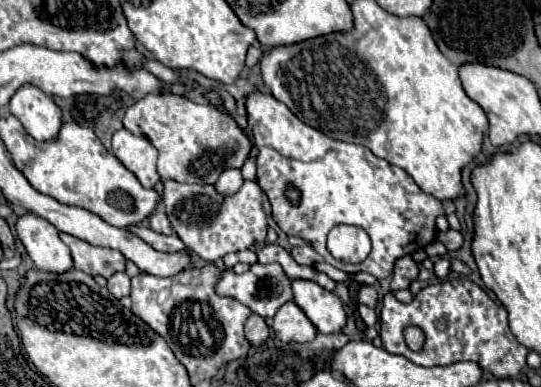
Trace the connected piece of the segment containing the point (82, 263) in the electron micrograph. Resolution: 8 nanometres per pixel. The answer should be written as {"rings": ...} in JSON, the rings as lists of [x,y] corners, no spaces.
{"rings":[[[59,233],[59,237],[71,249],[75,269],[79,269],[91,277],[95,277],[95,275],[109,277],[111,273],[125,271],[127,259],[121,251],[109,249],[109,247],[97,247],[97,245],[81,241],[73,235],[67,235],[67,233]]]}

